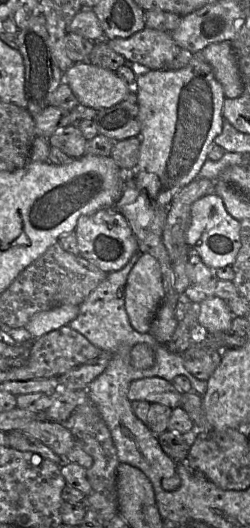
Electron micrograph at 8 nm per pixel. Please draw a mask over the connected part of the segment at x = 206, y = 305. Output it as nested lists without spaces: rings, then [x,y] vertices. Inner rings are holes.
[[[214,296],[199,303],[198,326],[203,333],[227,330],[233,315],[227,302]]]

